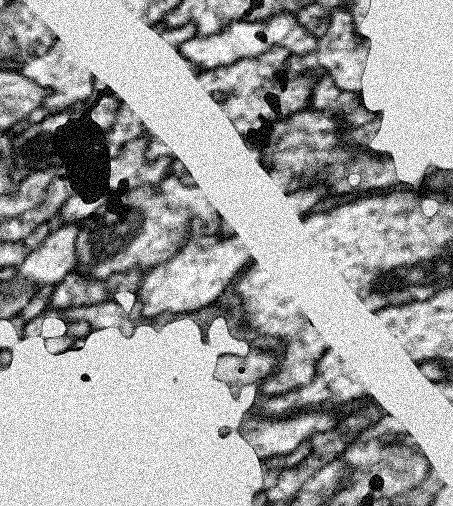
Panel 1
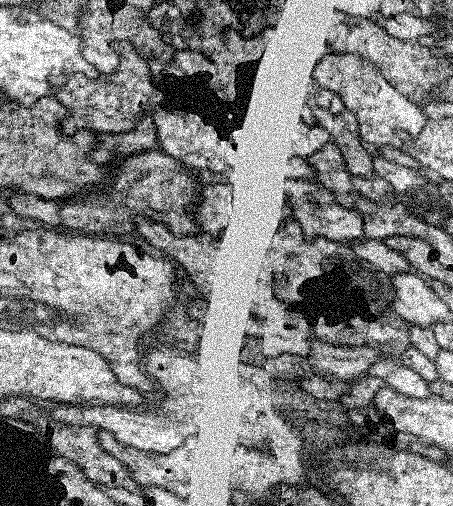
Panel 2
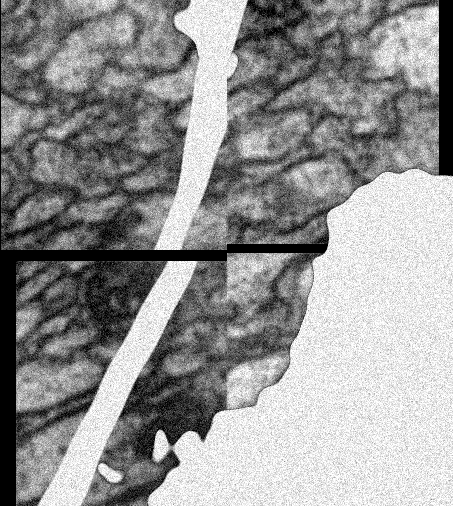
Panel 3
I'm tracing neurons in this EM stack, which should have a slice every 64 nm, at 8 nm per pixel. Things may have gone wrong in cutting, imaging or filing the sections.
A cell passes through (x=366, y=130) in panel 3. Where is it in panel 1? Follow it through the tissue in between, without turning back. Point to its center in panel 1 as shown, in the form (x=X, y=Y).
(x=360, y=63)

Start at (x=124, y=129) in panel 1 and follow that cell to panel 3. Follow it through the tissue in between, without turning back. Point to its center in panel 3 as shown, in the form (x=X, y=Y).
(x=153, y=134)

